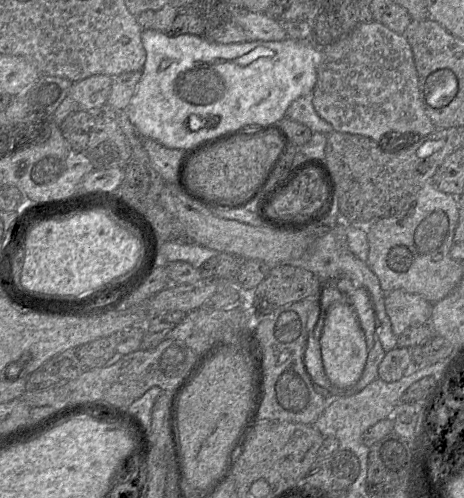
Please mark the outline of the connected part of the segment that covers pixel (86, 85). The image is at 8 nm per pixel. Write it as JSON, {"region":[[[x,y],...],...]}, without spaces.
{"region":[[[93,75],[74,82],[69,96],[77,103],[78,110],[94,110],[107,104],[111,86],[112,77],[107,75]]]}

